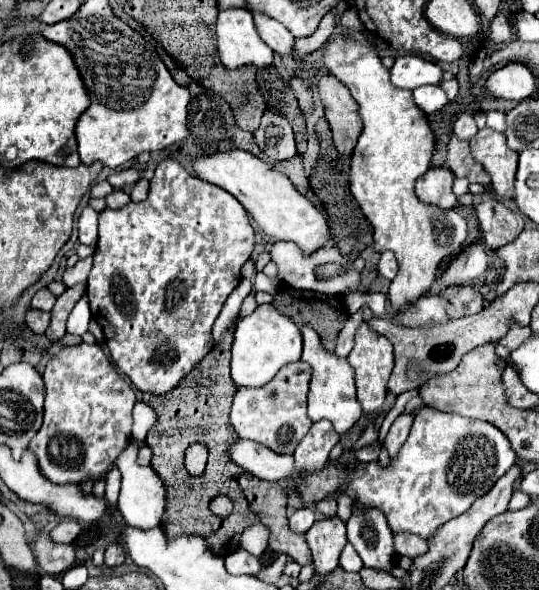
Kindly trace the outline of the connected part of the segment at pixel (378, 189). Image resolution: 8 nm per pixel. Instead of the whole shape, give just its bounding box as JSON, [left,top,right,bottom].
[323,35,467,321]

